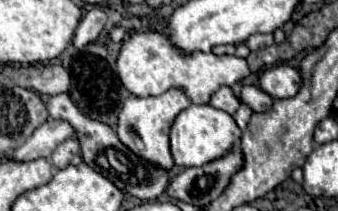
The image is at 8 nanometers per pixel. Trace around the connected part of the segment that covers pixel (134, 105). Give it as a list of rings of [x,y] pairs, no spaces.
[[[170,88],[160,96],[146,96],[146,98],[130,96],[118,114],[118,130],[116,130],[118,138],[140,158],[154,162],[164,170],[172,170],[174,160],[170,154],[168,132],[170,132],[174,118],[190,104],[192,104],[190,98],[184,94],[184,90],[178,90],[178,88]]]

